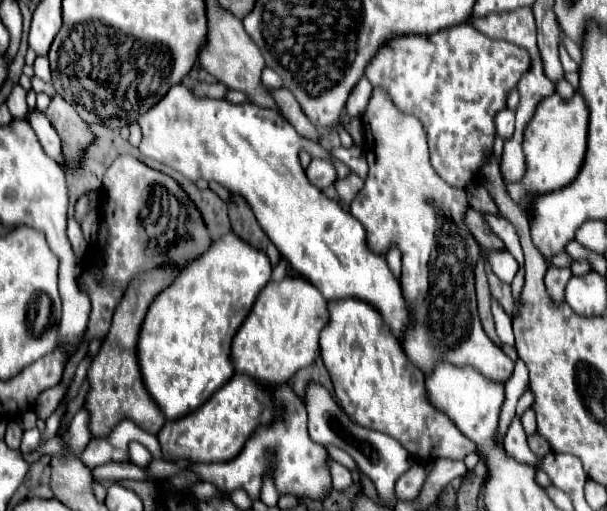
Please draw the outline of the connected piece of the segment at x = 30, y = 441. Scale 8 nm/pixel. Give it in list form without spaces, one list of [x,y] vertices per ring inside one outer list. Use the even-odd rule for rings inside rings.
[[[33,428],[33,430],[27,430],[25,434],[23,434],[23,442],[20,444],[20,450],[23,454],[31,454],[35,448],[41,442],[41,433],[37,428]]]

